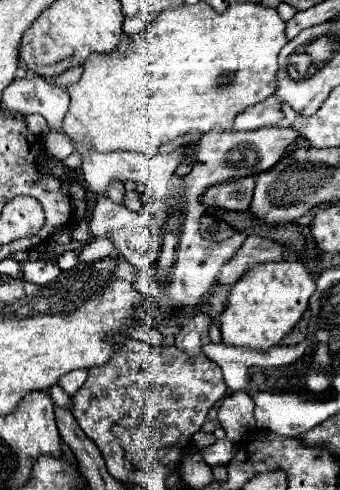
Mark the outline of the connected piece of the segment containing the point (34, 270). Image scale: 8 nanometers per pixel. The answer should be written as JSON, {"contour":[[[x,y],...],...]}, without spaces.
{"contour":[[[23,262],[21,266],[23,266],[21,278],[35,284],[47,284],[55,280],[57,274],[61,272],[57,264],[47,264],[47,262]]]}

